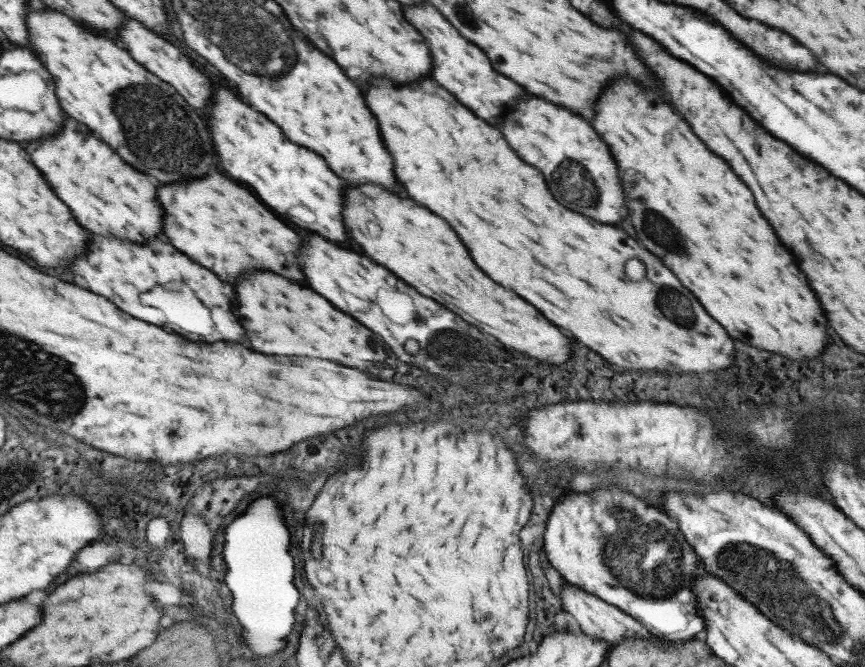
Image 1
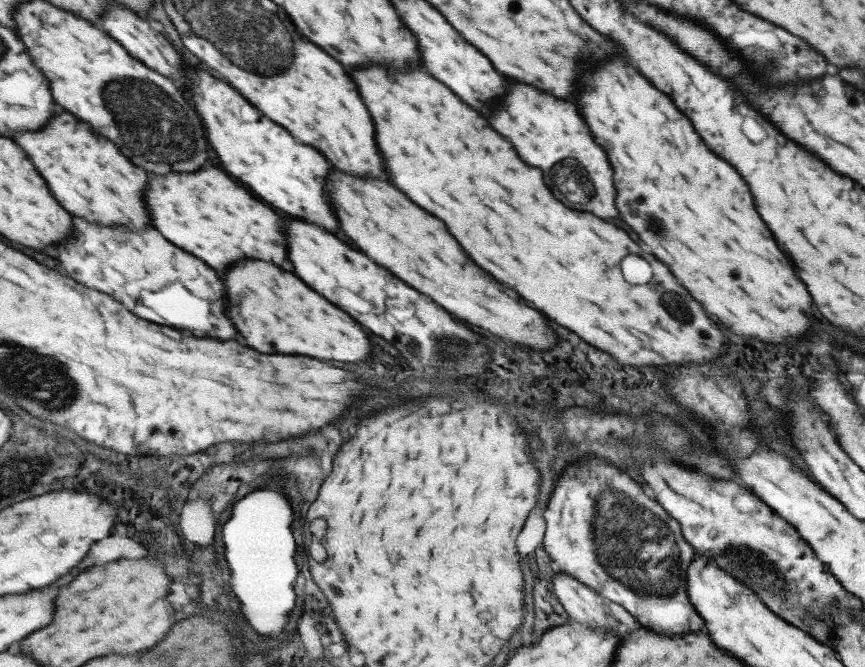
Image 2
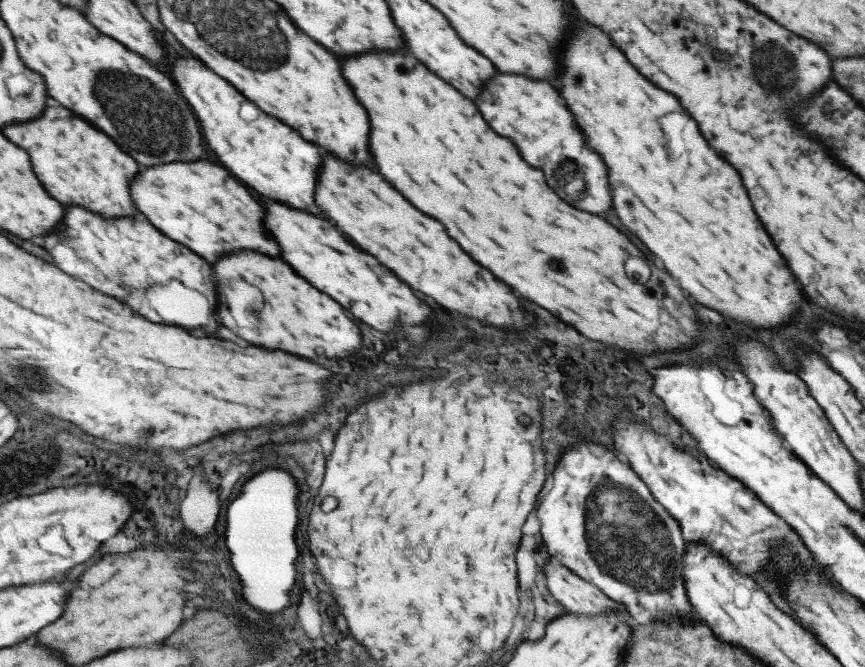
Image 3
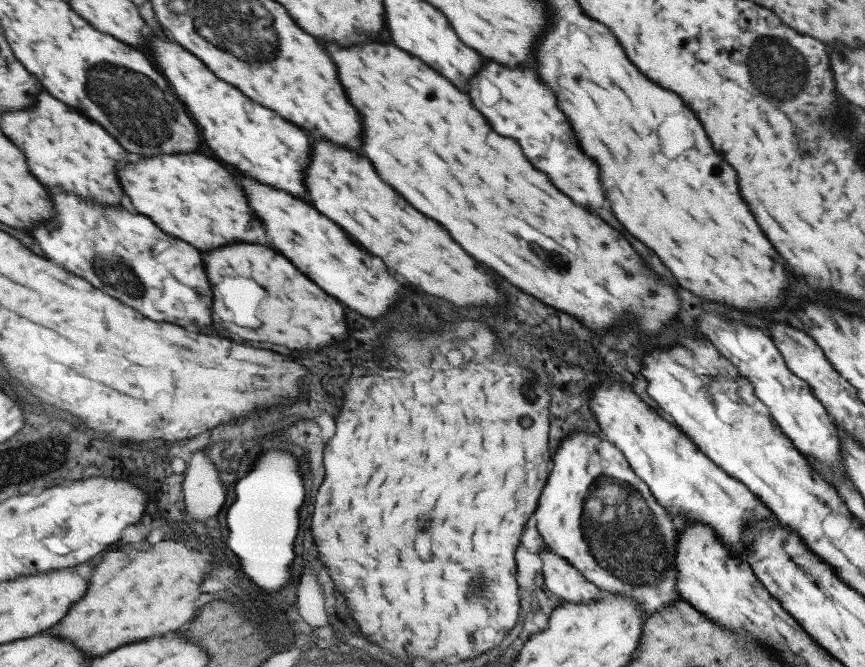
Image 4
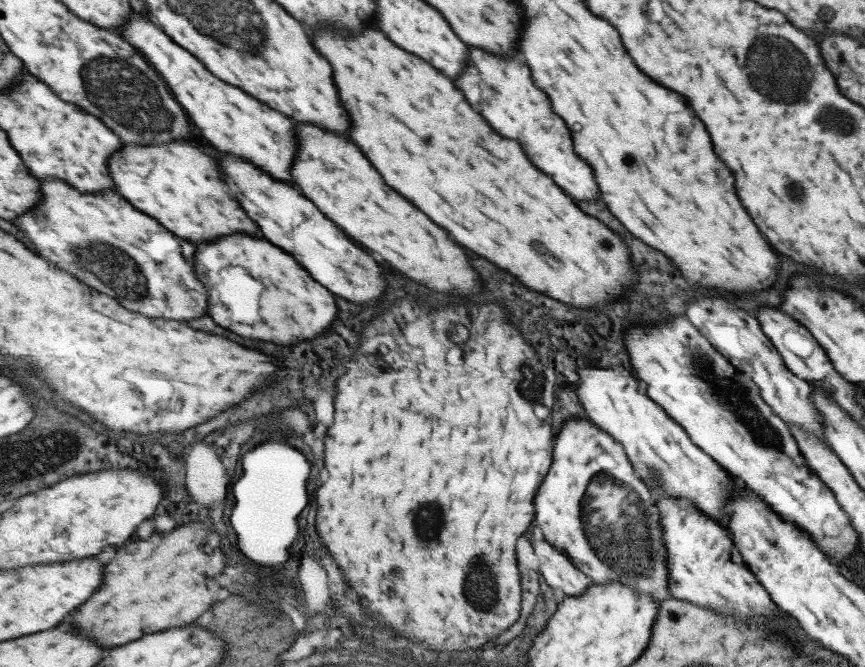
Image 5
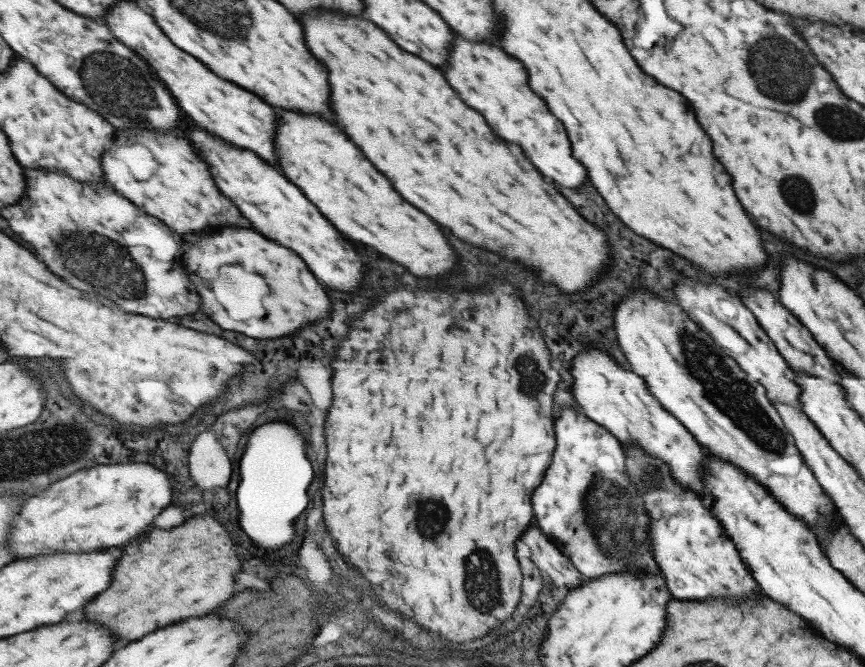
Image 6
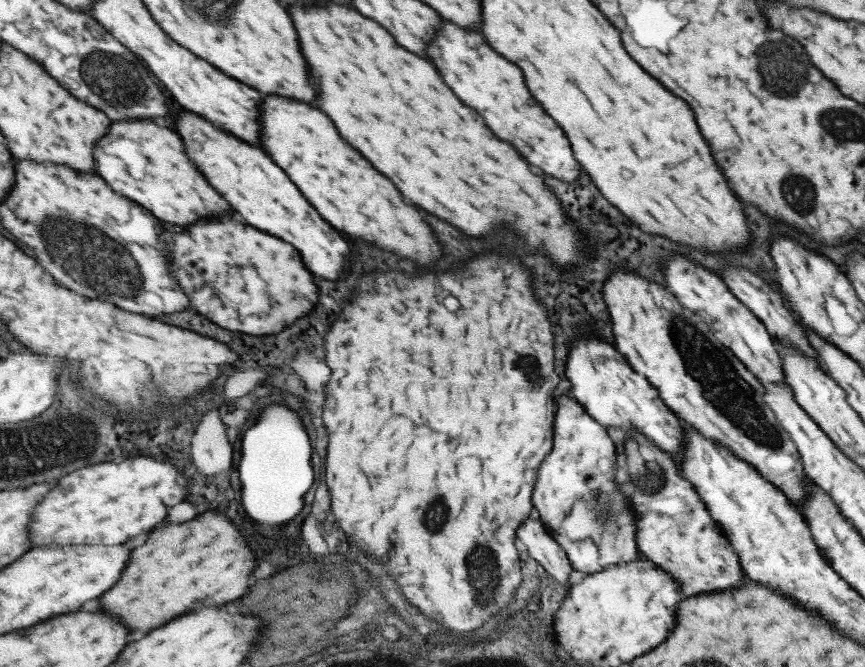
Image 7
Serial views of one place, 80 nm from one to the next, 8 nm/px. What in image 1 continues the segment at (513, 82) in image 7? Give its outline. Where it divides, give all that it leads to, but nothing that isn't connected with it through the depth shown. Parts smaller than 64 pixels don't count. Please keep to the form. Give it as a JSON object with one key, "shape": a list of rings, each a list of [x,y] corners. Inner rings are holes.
{"shape":[[[531,96],[521,98],[513,112],[515,114],[509,114],[503,120],[501,128],[507,144],[523,162],[535,166],[543,174],[547,190],[551,190],[551,196],[561,206],[603,224],[627,218],[615,162],[605,142],[597,138],[587,122],[563,108]]]}

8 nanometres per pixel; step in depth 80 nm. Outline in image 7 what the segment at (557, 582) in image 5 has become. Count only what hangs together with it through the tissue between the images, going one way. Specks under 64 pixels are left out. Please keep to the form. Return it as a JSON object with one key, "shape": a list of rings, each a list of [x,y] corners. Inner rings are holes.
{"shape":[[[531,512],[532,516],[517,528],[517,538],[527,547],[528,555],[548,577],[556,580],[558,584],[565,585],[572,570],[570,562],[563,549],[555,543],[550,532],[534,513]]]}

